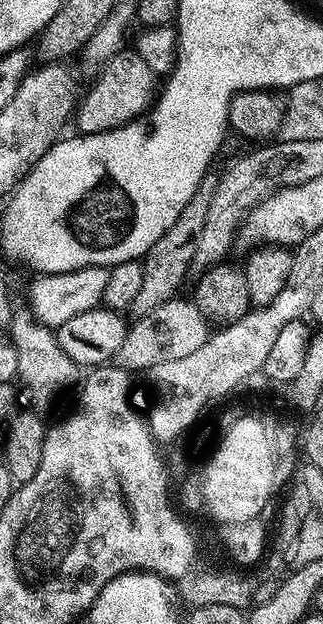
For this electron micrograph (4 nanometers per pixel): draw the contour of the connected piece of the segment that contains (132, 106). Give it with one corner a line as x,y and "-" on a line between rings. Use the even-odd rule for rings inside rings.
119,51
113,57
101,62
98,78
90,85
90,90
81,94
72,118
72,125
79,134
103,133
129,121
141,117
152,104
152,94
155,92
150,68
136,55

